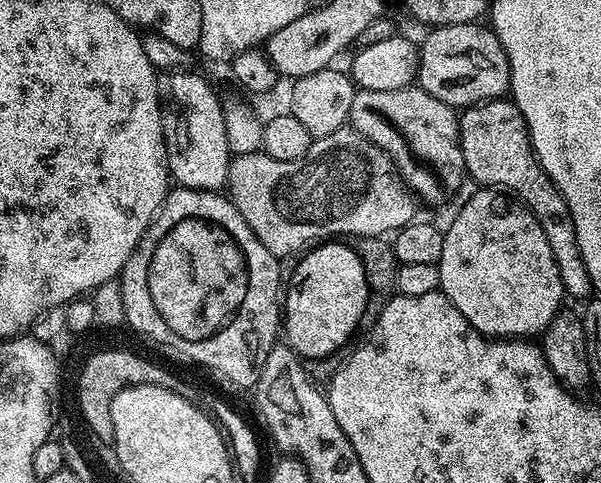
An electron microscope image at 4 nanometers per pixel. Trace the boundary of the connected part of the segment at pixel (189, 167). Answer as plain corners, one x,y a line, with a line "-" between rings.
181,69
159,76
160,112
168,170
179,186
219,192
228,182
227,118
216,91
200,75

